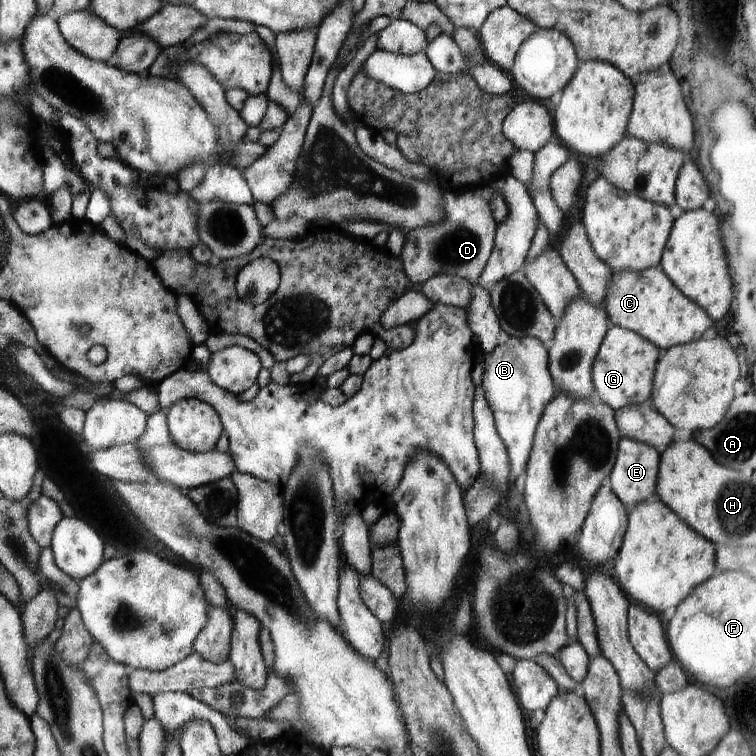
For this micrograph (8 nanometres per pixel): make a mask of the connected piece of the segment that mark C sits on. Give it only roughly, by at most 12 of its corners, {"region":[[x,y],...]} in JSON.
{"region":[[661,265],[612,272],[610,325],[665,350],[716,324]]}

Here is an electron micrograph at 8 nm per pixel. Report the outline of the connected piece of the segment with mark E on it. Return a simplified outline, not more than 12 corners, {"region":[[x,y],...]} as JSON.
{"region":[[622,437],[612,492],[624,507],[657,492],[661,456]]}

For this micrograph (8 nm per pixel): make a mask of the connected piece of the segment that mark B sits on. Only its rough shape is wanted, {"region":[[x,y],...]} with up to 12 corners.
{"region":[[510,336],[483,360],[481,385],[507,451],[527,468],[557,394],[545,344]]}

